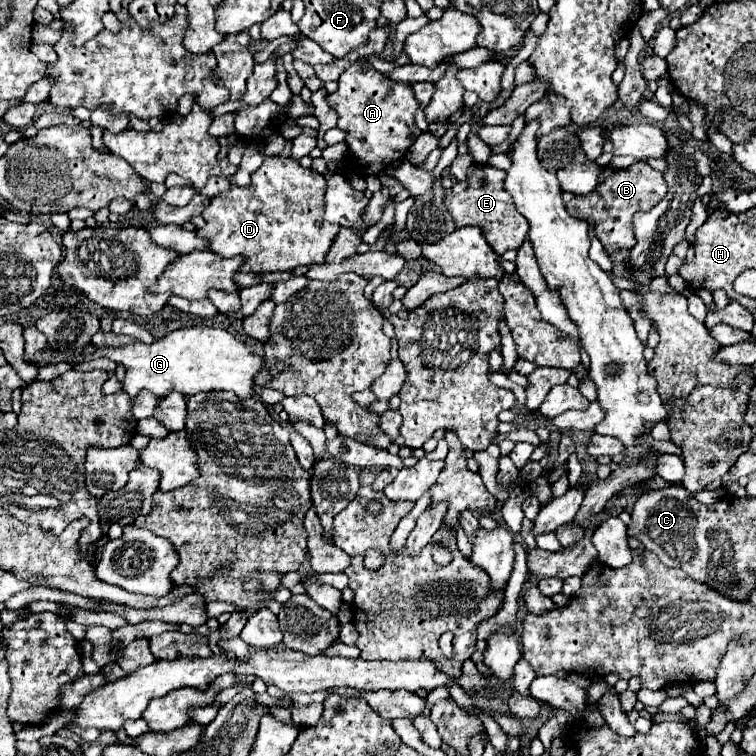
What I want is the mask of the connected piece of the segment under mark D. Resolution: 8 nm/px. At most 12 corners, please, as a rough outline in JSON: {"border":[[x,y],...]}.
{"border":[[265,158],[199,236],[241,272],[325,264],[323,174]]}

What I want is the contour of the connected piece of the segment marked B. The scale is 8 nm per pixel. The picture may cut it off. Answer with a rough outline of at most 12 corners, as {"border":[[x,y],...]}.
{"border":[[647,162],[613,170],[567,202],[593,218],[607,252],[635,244],[633,214],[667,194]]}

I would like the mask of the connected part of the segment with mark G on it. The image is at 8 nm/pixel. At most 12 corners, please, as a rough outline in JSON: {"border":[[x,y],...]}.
{"border":[[227,330],[99,348],[123,390],[257,396],[265,358]]}

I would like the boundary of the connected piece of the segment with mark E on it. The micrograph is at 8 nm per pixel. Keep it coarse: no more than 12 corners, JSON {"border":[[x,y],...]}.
{"border":[[469,168],[445,196],[457,228],[481,226],[497,254],[517,250],[529,223],[503,188],[505,172]]}

